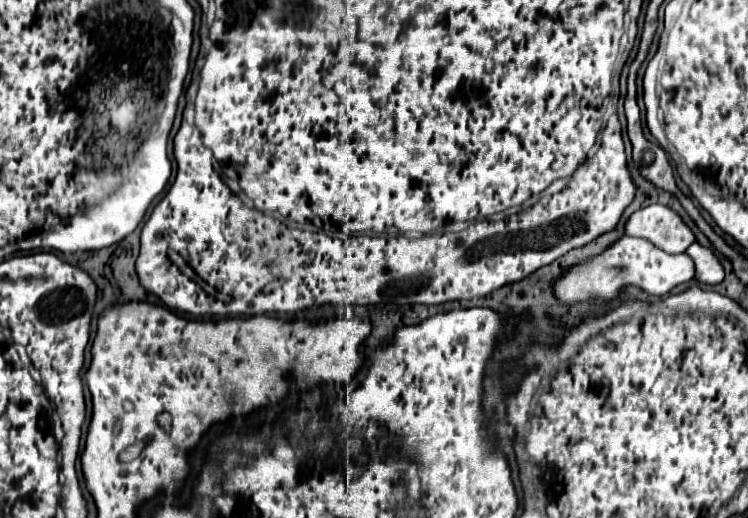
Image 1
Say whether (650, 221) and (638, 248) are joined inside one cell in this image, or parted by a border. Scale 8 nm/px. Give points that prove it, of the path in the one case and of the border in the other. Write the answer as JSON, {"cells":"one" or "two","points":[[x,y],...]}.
{"cells":"two","points":[[624,236],[646,239],[661,251],[671,255],[685,252]]}

